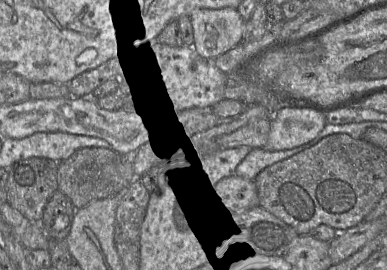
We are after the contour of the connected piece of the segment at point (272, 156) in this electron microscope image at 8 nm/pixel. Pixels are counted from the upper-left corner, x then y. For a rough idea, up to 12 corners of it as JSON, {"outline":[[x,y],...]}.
{"outline":[[308,143],[286,150],[253,148],[235,171],[255,179],[266,167],[309,148]]}

